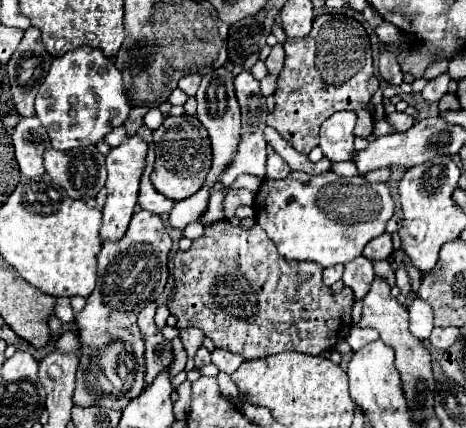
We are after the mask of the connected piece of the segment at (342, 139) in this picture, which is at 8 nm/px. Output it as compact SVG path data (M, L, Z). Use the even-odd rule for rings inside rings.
M336 112L320 128L320 148L330 162L352 160L354 148L354 112Z

